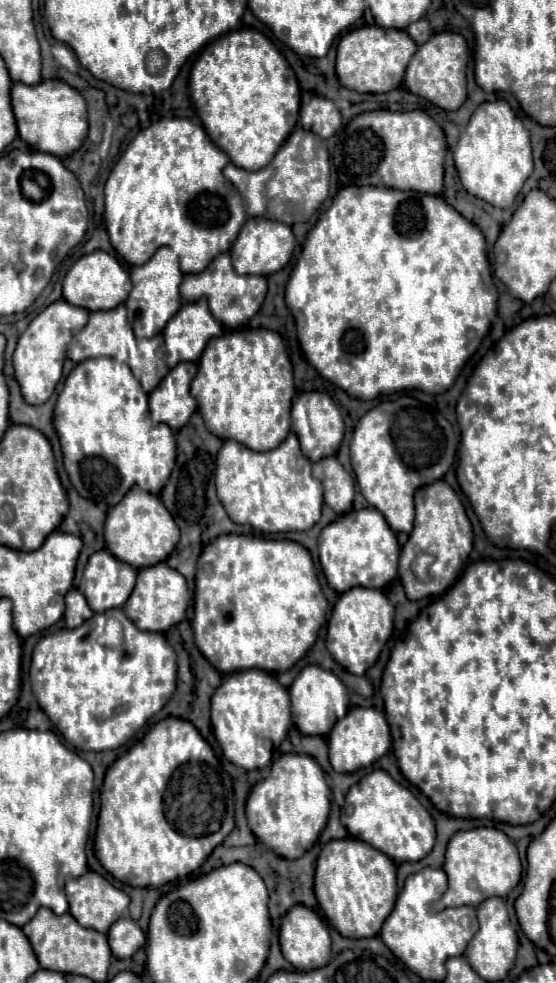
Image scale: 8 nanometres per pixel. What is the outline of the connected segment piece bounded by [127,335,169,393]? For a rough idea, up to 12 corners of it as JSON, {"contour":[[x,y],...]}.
{"contour":[[163,337],[137,339],[137,359],[127,363],[151,393],[169,371]]}

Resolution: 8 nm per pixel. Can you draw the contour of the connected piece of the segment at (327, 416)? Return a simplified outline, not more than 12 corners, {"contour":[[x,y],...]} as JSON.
{"contour":[[319,391],[293,401],[291,429],[311,461],[335,455],[343,417]]}

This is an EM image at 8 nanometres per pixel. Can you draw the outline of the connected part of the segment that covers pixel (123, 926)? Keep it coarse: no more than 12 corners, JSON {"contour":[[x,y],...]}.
{"contour":[[131,917],[107,931],[113,955],[131,957],[145,943],[145,933]]}

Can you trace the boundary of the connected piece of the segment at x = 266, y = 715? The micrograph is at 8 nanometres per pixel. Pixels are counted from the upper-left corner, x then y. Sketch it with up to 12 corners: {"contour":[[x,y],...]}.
{"contour":[[261,669],[211,699],[223,755],[261,769],[289,731],[289,691]]}

